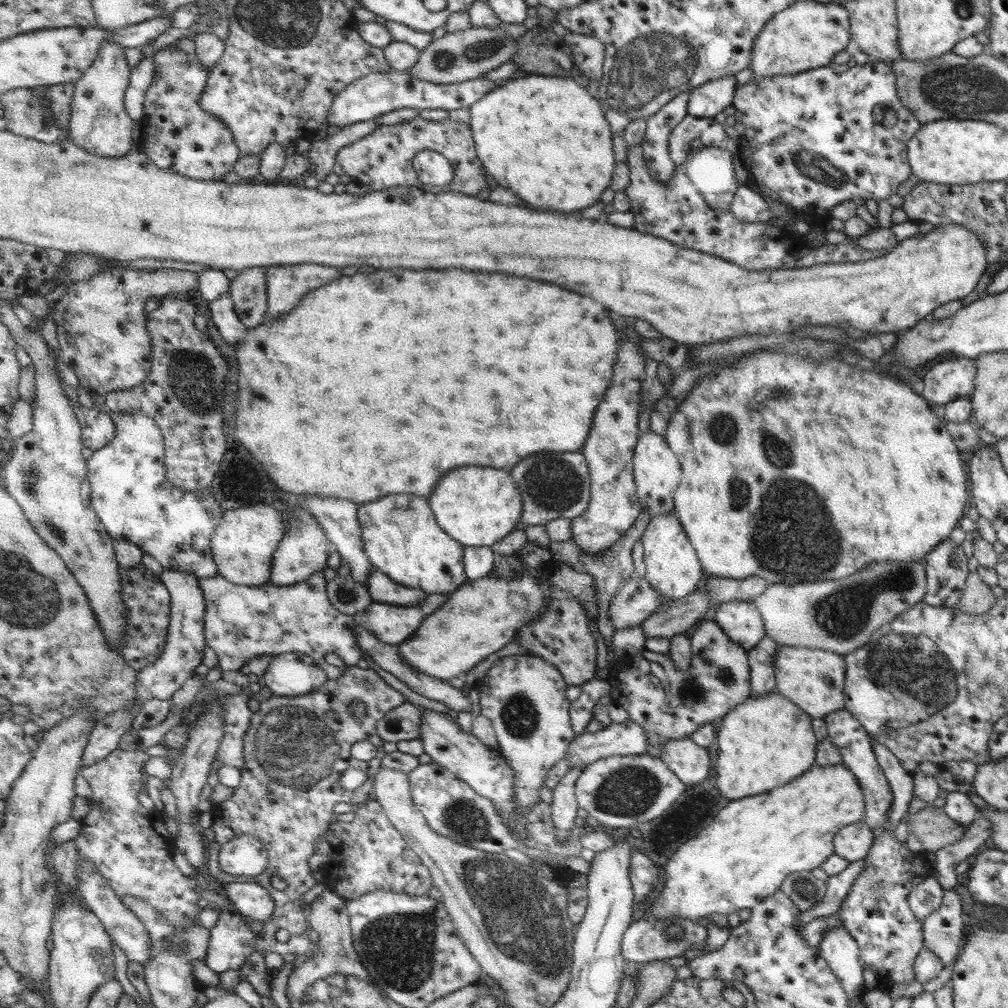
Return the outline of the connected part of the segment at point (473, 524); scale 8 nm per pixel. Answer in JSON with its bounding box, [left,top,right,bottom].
[430,465,523,546]

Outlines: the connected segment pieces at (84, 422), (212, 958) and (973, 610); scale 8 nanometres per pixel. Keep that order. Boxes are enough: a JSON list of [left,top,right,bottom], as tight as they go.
[[74,402,116,452],[206,903,257,973],[955,572,995,615]]

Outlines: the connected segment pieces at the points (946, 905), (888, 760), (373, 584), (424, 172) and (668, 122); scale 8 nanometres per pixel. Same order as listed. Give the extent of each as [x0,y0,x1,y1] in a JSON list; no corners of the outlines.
[[921,889,963,964],[871,739,912,831],[367,568,430,607],[414,151,455,187],[641,93,689,184]]

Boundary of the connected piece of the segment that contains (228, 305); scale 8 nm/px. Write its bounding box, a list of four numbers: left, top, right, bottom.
[208,292,249,347]

